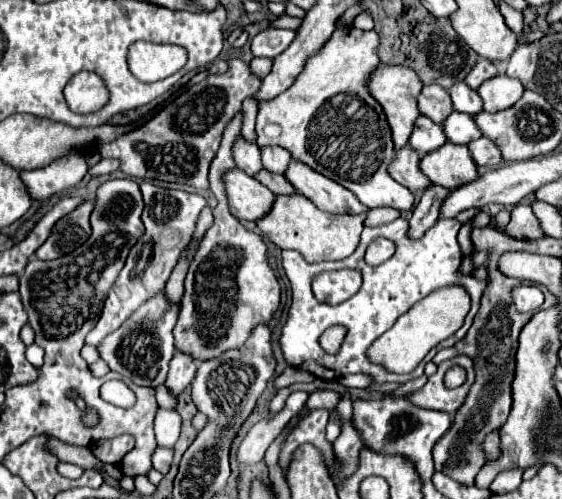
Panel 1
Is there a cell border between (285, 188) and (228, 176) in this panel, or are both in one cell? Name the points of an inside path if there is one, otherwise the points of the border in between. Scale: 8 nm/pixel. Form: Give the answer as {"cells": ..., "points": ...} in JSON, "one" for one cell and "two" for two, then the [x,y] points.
{"cells":"two","points":[[253,176],[257,181],[259,181],[259,183],[265,185],[265,187],[267,187],[269,191],[272,191],[276,196]]}

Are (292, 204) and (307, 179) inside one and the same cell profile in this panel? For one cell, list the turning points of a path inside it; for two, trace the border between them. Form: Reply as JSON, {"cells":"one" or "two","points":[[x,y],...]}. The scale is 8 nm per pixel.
{"cells":"two","points":[[296,192],[300,193],[301,195],[304,195],[305,197],[307,197],[307,199],[310,199],[319,209],[322,209],[327,213],[366,213]]}

